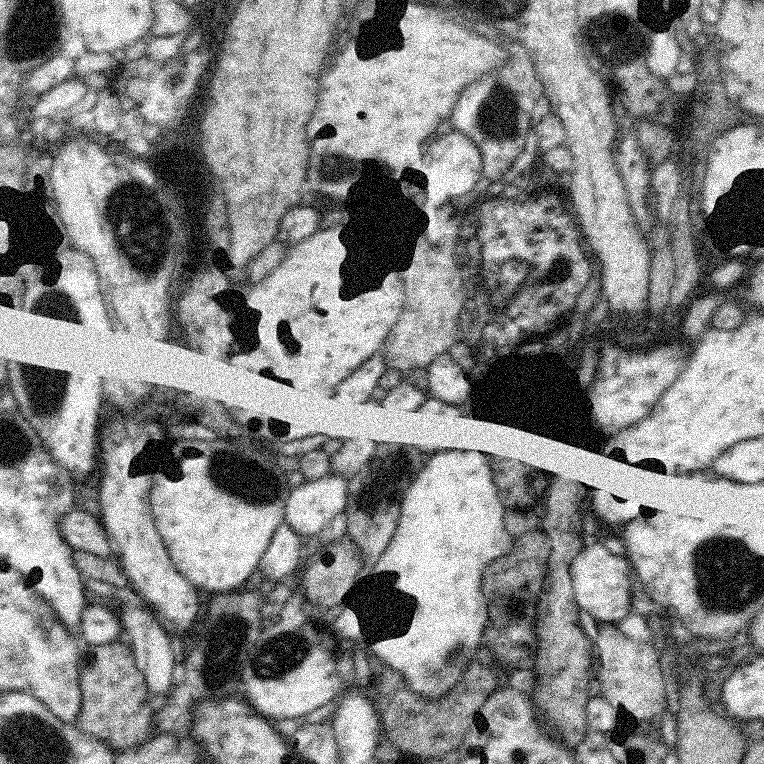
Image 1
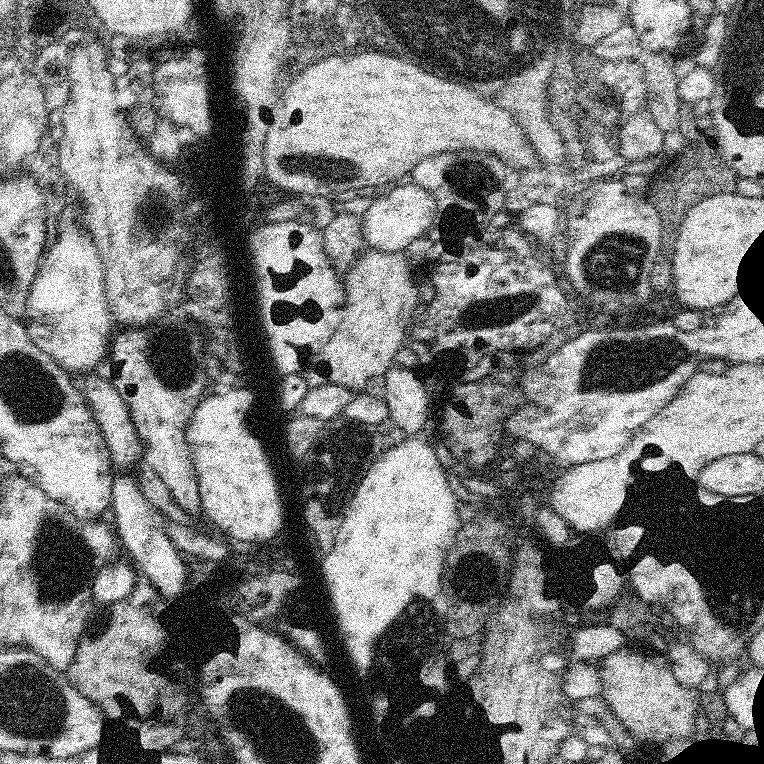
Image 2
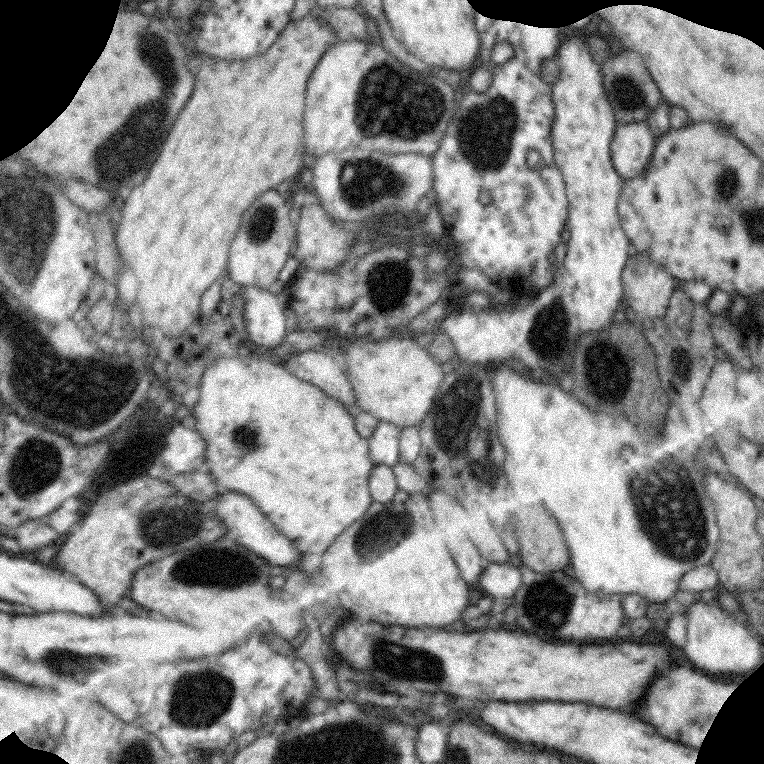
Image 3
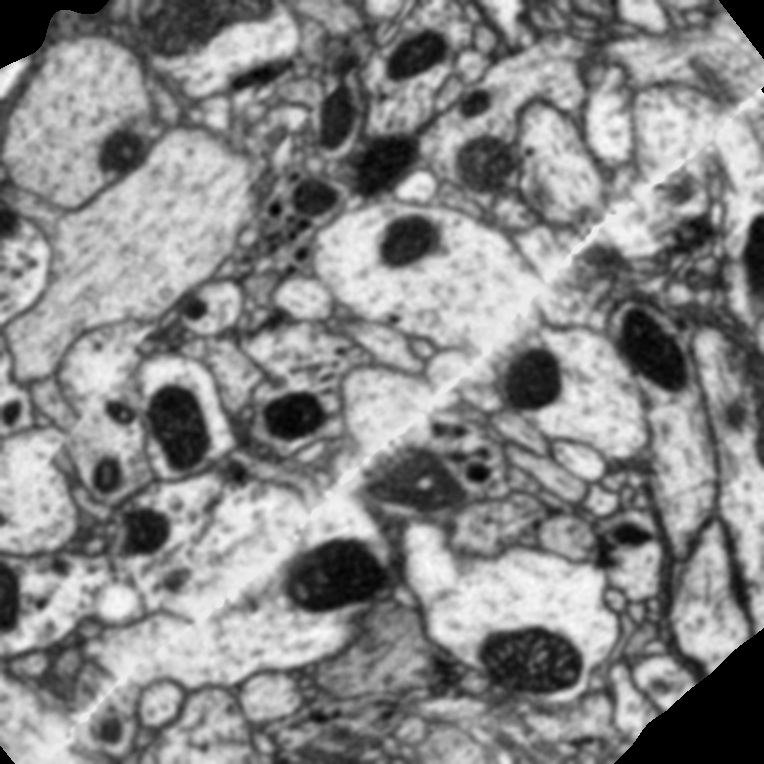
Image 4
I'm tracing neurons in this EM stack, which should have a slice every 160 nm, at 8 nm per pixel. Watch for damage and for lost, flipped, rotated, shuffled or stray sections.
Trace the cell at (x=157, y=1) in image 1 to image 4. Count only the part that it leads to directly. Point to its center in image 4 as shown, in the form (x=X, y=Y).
(x=385, y=0)

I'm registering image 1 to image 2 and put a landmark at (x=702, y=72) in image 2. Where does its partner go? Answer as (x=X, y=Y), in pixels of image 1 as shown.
(x=709, y=7)

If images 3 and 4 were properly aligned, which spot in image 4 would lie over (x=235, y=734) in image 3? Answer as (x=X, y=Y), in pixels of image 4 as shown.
(x=718, y=216)

